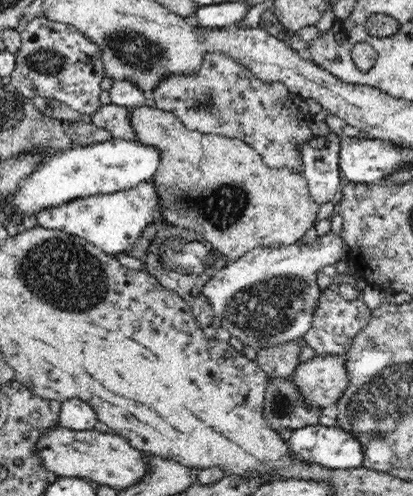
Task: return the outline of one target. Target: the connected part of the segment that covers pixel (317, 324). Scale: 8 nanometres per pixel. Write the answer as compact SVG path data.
M332 282L326 289L321 288L318 302L314 302L310 330L307 330L302 336L304 341L306 341L305 346L314 351L314 356L344 356L350 350L352 338L362 330L362 327L369 324L372 311L364 303L361 295L358 294L358 298L346 299L341 295L338 284Z

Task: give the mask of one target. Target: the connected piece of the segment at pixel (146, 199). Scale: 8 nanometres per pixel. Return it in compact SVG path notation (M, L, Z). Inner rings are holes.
M144 182L132 189L112 194L76 198L62 206L42 210L37 216L38 224L47 229L63 230L83 238L108 254L122 254L134 248L142 230L152 222L164 222L154 182Z

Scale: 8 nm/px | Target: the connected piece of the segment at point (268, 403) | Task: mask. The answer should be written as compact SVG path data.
M290 378L277 384L271 381L267 384L263 406L266 422L278 432L286 426L296 430L302 426L316 424L321 413L320 409L306 406Z

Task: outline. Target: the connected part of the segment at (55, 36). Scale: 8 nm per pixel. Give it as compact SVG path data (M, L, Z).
M36 17L21 32L21 47L15 54L11 83L25 96L55 98L82 114L93 115L100 106L100 82L105 68L101 46L75 26L52 18Z

